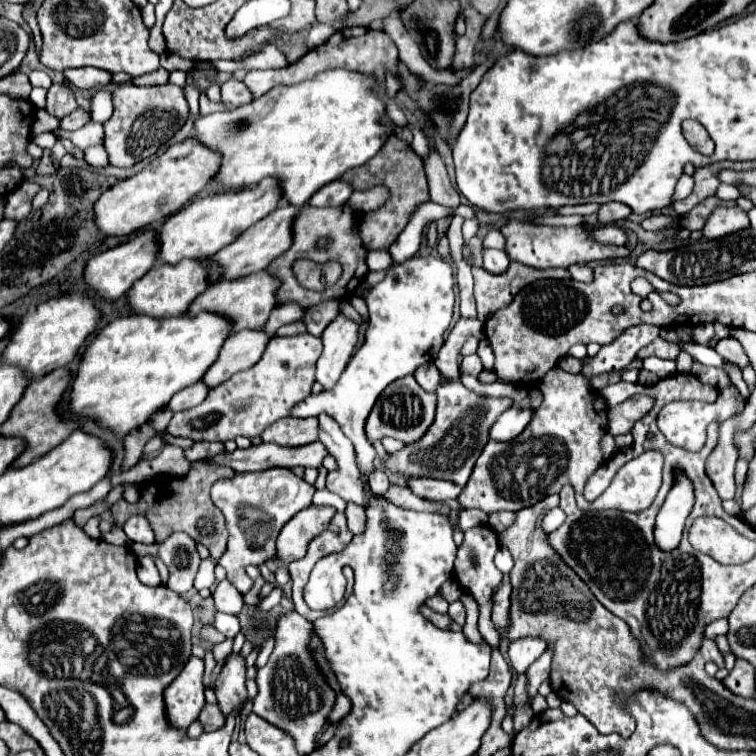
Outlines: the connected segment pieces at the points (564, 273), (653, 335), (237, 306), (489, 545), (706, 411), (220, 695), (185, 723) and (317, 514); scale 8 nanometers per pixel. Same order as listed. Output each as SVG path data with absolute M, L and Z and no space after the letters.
M511 263L501 275L491 275L485 269L473 267L475 299L479 319L485 323L497 309L509 305L525 285L539 279L571 279L567 269L533 269L521 263Z
M633 325L621 333L613 343L601 347L599 355L587 357L583 375L599 375L611 371L623 371L637 355L639 349L647 347L659 337L659 327L655 325Z
M257 271L257 273L249 273L245 277L239 279L223 279L215 285L211 285L203 295L199 295L187 313L197 315L201 311L215 311L215 313L223 313L225 317L233 319L235 331L241 329L261 329L267 319L269 313L273 311L273 307L277 305L277 289L279 289L281 281L273 279L271 273L267 271Z
M477 525L473 529L465 531L463 543L457 551L457 559L455 559L455 567L453 567L453 577L457 579L457 583L463 587L463 591L467 591L469 595L473 595L473 599L479 603L479 631L483 635L483 639L493 647L499 649L499 633L491 621L491 607L493 607L493 593L499 587L503 573L495 567L493 557L499 551L499 537L497 533L489 527L489 525Z
M725 387L725 389L719 391L719 399L715 403L703 403L703 401L673 401L673 403L667 403L657 415L657 425L659 425L659 431L665 435L665 439L671 445L685 447L689 451L697 452L705 443L707 425L711 421L723 423L725 419L739 413L741 407L743 407L743 397L737 393L737 389Z
M241 653L229 655L225 667L221 669L217 681L215 681L215 695L221 711L229 715L245 697L245 657Z
M191 655L181 675L165 689L167 717L171 725L179 729L187 729L201 713L205 705L205 689L203 689L203 659Z
M311 505L309 509L297 513L297 517L293 517L277 537L277 559L289 565L291 561L305 557L309 541L313 541L313 537L317 537L329 525L333 515L333 507L319 505Z

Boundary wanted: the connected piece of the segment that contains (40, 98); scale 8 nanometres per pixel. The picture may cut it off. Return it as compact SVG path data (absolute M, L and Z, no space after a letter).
M33 87L29 95L29 100L38 109L44 109L46 104L47 90L41 87Z

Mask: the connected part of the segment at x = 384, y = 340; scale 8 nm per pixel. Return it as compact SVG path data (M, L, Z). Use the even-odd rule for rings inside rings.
M415 257L389 269L385 279L363 297L369 307L365 343L356 349L337 385L319 395L309 395L305 401L293 407L293 417L317 417L325 413L337 421L341 431L355 445L357 463L361 467L367 489L367 473L375 469L373 459L377 455L365 435L367 415L389 383L413 375L417 367L425 365L427 361L435 361L441 345L445 343L443 335L449 329L453 317L455 291L451 267L451 261L441 257Z

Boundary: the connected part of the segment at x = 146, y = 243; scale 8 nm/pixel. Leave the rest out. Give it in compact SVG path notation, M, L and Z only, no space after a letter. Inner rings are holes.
M143 231L129 241L101 253L89 259L85 267L85 281L93 287L99 289L99 295L103 299L119 299L125 295L137 279L141 279L153 265L157 263L157 231Z

